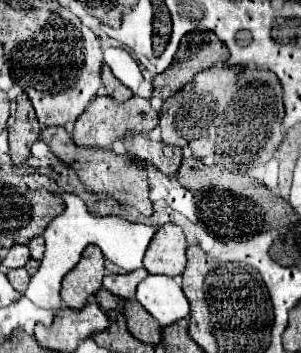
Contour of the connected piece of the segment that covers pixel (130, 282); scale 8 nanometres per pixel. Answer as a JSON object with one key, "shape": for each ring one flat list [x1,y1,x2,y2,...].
{"shape":[[138,269,134,273,126,273,126,275,108,275,108,277,104,277,104,289,108,289,116,297,134,299,136,287,146,275,148,275,146,269]]}

